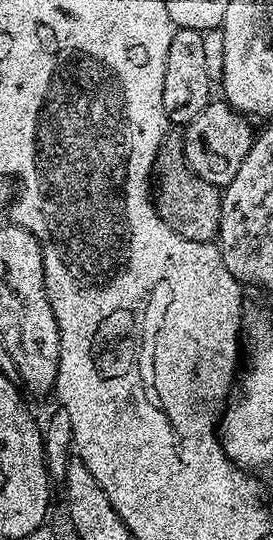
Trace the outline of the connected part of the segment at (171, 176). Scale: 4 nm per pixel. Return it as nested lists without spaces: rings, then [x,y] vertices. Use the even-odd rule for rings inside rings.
[[[169,128],[158,151],[154,170],[154,200],[158,216],[164,220],[166,227],[182,235],[182,239],[215,242],[219,238],[222,223],[222,193],[217,186],[206,183],[206,179],[190,171],[184,154],[183,128]]]

